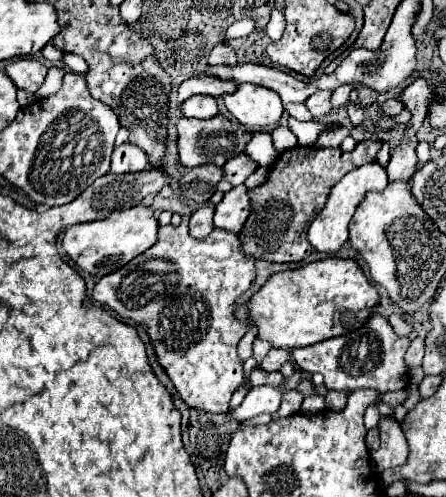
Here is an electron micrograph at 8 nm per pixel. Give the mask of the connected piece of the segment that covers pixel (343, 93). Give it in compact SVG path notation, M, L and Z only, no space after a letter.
M343 85L343 87L337 87L331 95L331 107L337 109L341 105L345 105L349 101L349 93L355 89L355 85Z

